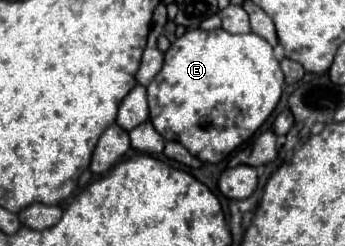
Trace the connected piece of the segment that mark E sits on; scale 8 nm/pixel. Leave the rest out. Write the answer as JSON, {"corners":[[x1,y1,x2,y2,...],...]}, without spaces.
{"corners":[[193,29,193,31,187,31,183,37,179,37,171,47,169,51,165,53,165,61,163,61,163,69,155,75,155,79,149,83,147,87,147,95,149,95,149,111,151,111,151,123,155,125,155,129,163,135,165,141,177,141,181,143,193,157,199,157,201,161,205,163,219,163,230,156,233,151,238,149,243,143,246,143,257,131,265,119,273,113,273,109,277,107,279,99,281,99,281,93,283,93,283,71,279,67,279,61,275,59,273,55,273,47,259,35,255,33,245,33,245,35,233,35,233,33,227,33,225,29,213,29,213,31,203,31,203,29]]}

